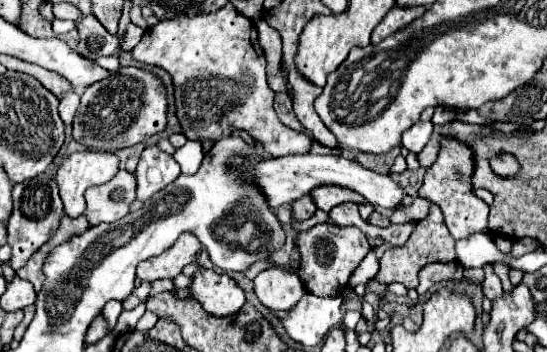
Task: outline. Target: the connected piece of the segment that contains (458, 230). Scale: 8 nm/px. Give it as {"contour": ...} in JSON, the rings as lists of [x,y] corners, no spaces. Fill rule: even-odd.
{"contour":[[[443,137],[439,143],[441,143],[441,147],[437,153],[437,159],[425,173],[423,185],[419,189],[419,197],[429,199],[441,207],[444,222],[449,233],[455,239],[465,239],[465,237],[479,233],[479,231],[489,233],[489,229],[487,229],[489,205],[485,201],[481,201],[479,197],[475,197],[473,185],[471,185],[471,175],[475,169],[475,159],[473,159],[471,147],[467,149],[465,143],[461,143],[453,137]]]}

